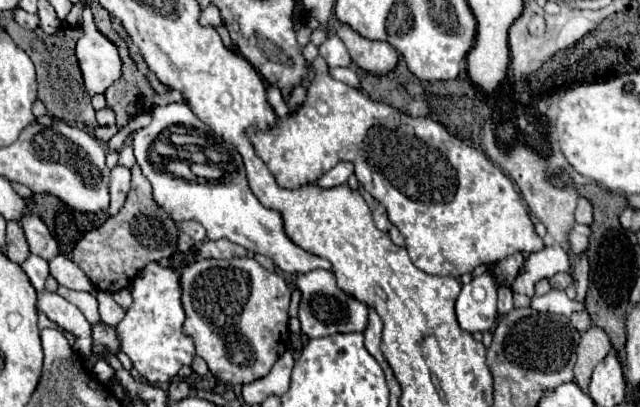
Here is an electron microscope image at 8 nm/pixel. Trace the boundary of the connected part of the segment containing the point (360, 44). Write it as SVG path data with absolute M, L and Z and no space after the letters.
M342 25L336 35L344 41L352 61L362 67L368 73L374 75L384 75L388 71L392 71L398 63L398 53L394 51L392 45L388 45L386 41L372 41L366 39L362 35L358 35L352 27Z

